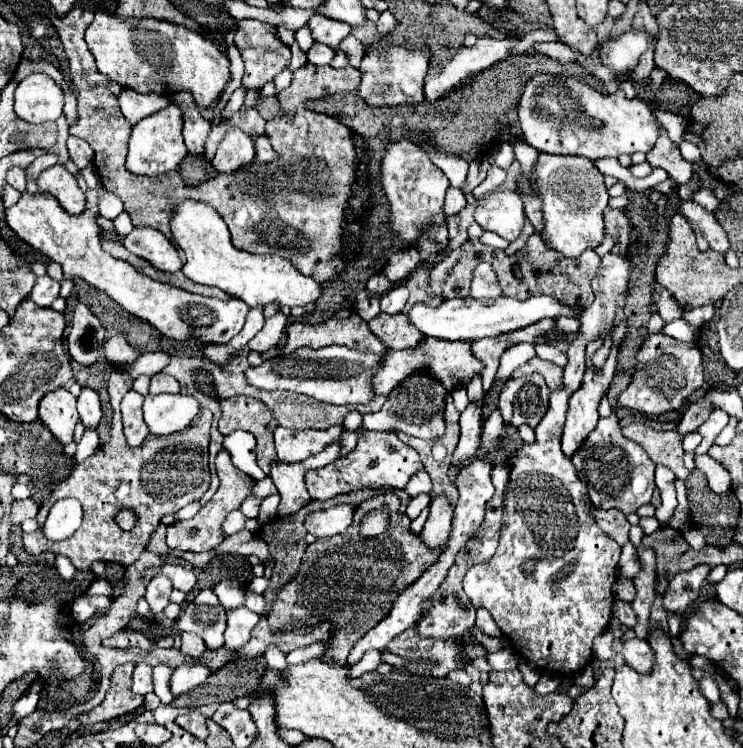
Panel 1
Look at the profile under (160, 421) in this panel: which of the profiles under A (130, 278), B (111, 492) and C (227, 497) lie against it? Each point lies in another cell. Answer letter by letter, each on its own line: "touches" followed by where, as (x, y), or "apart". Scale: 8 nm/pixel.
A: apart
B: touches (179, 430)
C: apart

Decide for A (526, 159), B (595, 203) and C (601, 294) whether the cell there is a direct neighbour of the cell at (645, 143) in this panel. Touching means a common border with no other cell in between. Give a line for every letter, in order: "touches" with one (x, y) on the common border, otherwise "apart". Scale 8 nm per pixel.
A: touches (530, 145)
B: touches (567, 154)
C: apart

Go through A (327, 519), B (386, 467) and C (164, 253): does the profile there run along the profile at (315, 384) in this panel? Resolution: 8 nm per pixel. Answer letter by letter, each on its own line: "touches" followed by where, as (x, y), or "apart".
A: apart
B: apart
C: apart

